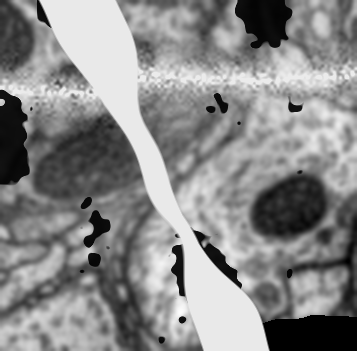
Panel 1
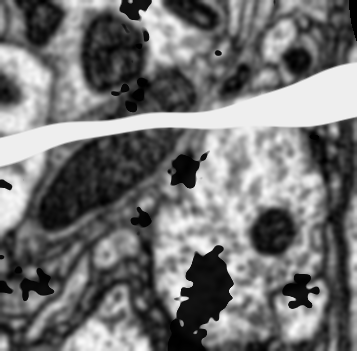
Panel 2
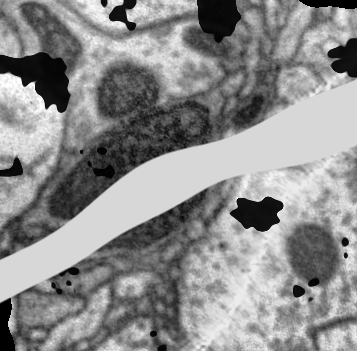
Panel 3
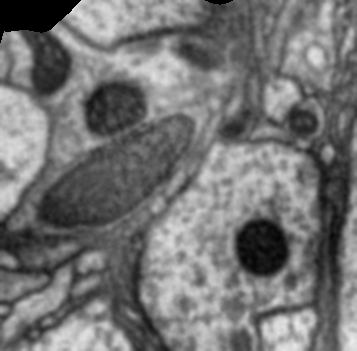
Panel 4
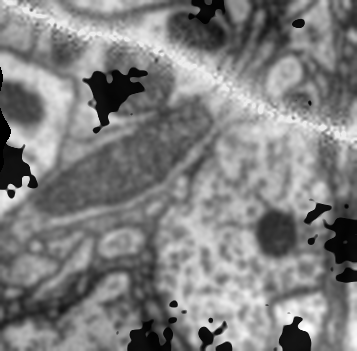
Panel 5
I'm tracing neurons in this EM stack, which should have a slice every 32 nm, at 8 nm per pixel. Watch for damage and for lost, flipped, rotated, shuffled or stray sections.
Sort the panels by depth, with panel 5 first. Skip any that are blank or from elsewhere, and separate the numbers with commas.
5, 2, 3, 4, 1

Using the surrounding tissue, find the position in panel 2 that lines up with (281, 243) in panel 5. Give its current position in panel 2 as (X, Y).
(278, 239)

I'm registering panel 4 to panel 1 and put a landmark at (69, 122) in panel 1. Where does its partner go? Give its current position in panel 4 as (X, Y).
(72, 155)

